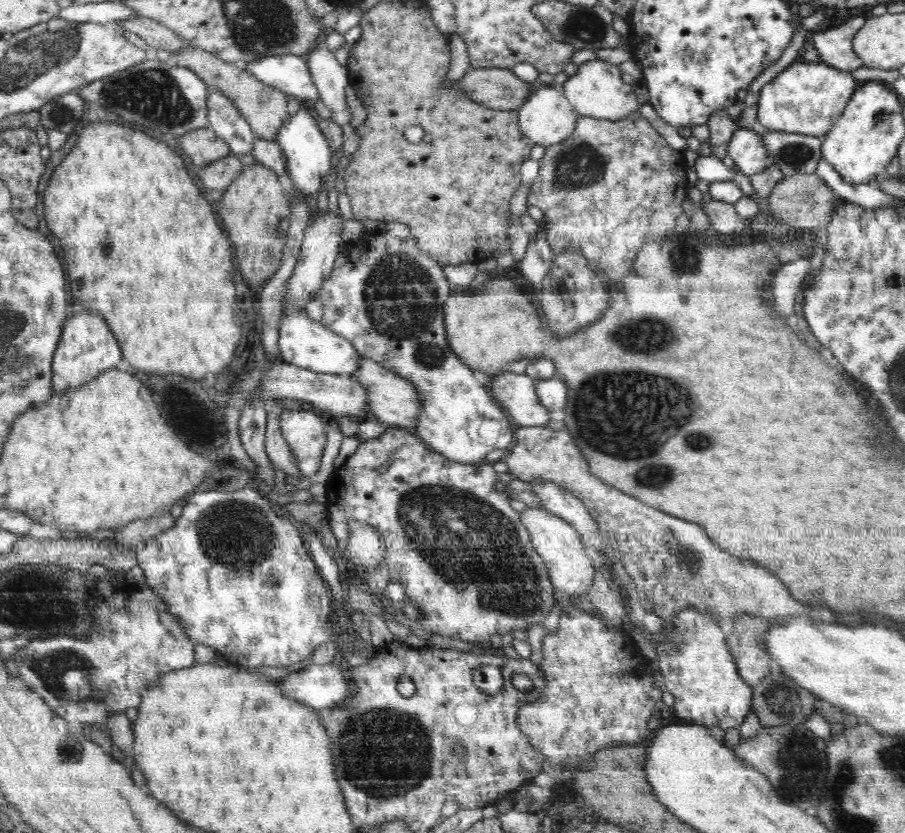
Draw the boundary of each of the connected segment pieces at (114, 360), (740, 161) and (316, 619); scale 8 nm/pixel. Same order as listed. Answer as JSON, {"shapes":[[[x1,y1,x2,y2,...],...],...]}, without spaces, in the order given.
{"shapes":[[[87,307,84,312,63,321,62,332,59,334,58,347,52,360,52,389,67,391,68,387,77,387,84,381,91,380,104,369,116,368,123,358,120,346,112,329,98,309]],[[738,129,727,143,727,155,746,176,762,172,773,164,765,136,756,130]],[[248,484,246,487,233,492,208,490,193,493,183,506,181,515,176,519,174,526,147,540,136,551,136,557,137,564,144,571,145,584,160,593,160,597,168,605,170,613,180,618,181,628,184,628,193,643,204,644,204,646,212,648,223,661,246,665,248,668,257,666,288,667,296,664,296,662,308,659,317,646,332,640,334,608,332,608,331,600,329,600,327,586,324,586,324,580,318,573,317,564,312,561,306,544,302,542,296,527,286,517,274,513,270,501,255,485]]]}

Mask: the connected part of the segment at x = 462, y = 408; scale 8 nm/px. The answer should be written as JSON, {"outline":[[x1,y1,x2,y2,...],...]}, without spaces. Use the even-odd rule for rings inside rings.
{"outline":[[364,233,357,241,344,241,330,276,321,286,306,312,314,322,346,337,363,358,369,358,382,368,408,377,422,393,422,412,412,431,427,446,456,462,478,462,495,448,511,446,515,430,510,426,484,380,470,370,448,347,443,326,443,308,450,294,450,283,440,266,414,242,414,237,399,238,388,233]]}

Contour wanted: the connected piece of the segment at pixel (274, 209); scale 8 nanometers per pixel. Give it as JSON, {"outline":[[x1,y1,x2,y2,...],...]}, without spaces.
{"outline":[[255,162,244,168,223,190,222,199,217,205,218,214,223,220,222,226,230,236,229,241,234,246,232,253,236,256,236,264,244,280,262,282,276,275,283,257,276,258,276,254,283,254,291,210,278,175,262,163]]}

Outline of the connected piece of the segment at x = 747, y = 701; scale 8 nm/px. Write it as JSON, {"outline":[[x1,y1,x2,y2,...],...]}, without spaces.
{"outline":[[687,609,682,611,672,623,676,627,676,634,666,634,666,631,663,630,665,622,654,613,647,613,642,624,645,632,651,632,654,636,661,636,661,641,655,644,656,662,659,666,658,673,662,675,666,683,666,690,675,698,672,712,686,723,705,725,708,728,718,726,724,731,728,728,738,728,752,709,753,688,742,680,737,671,737,663,733,653,729,651,727,637,720,629,718,619,712,615,698,613,698,610]]}

